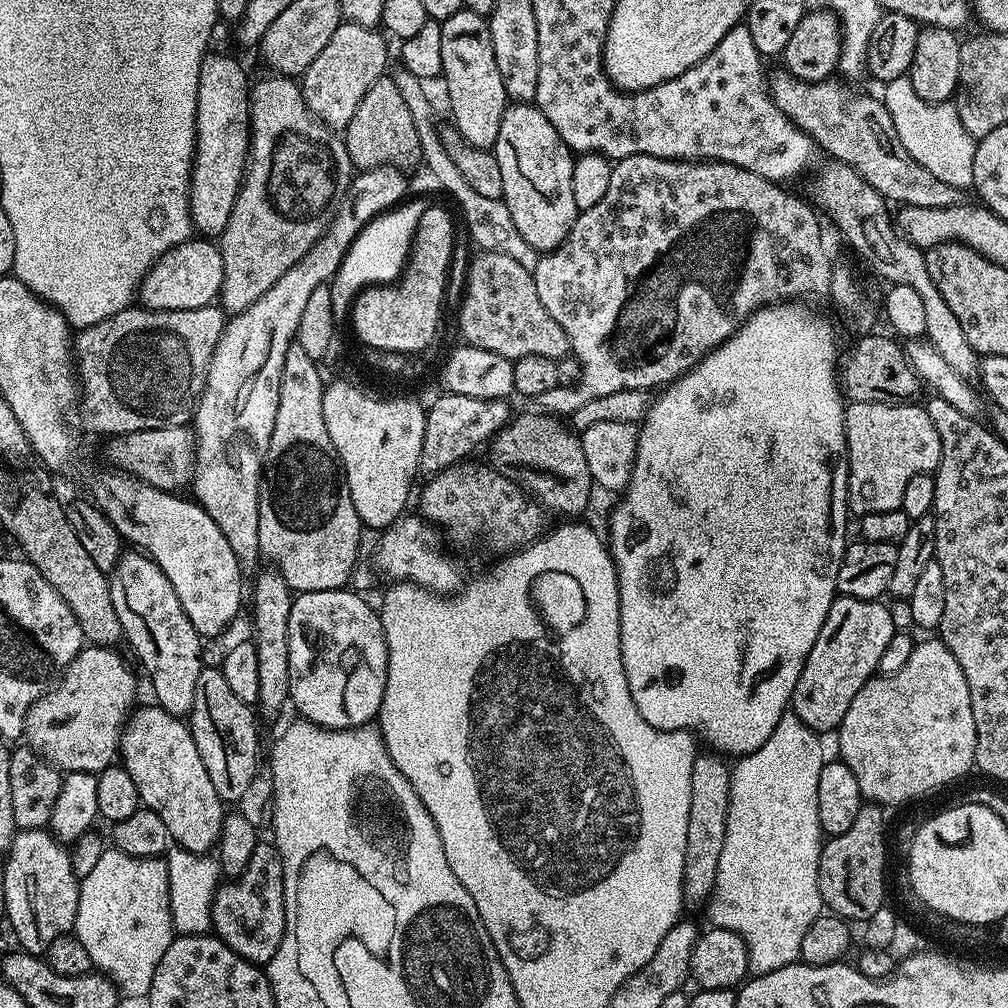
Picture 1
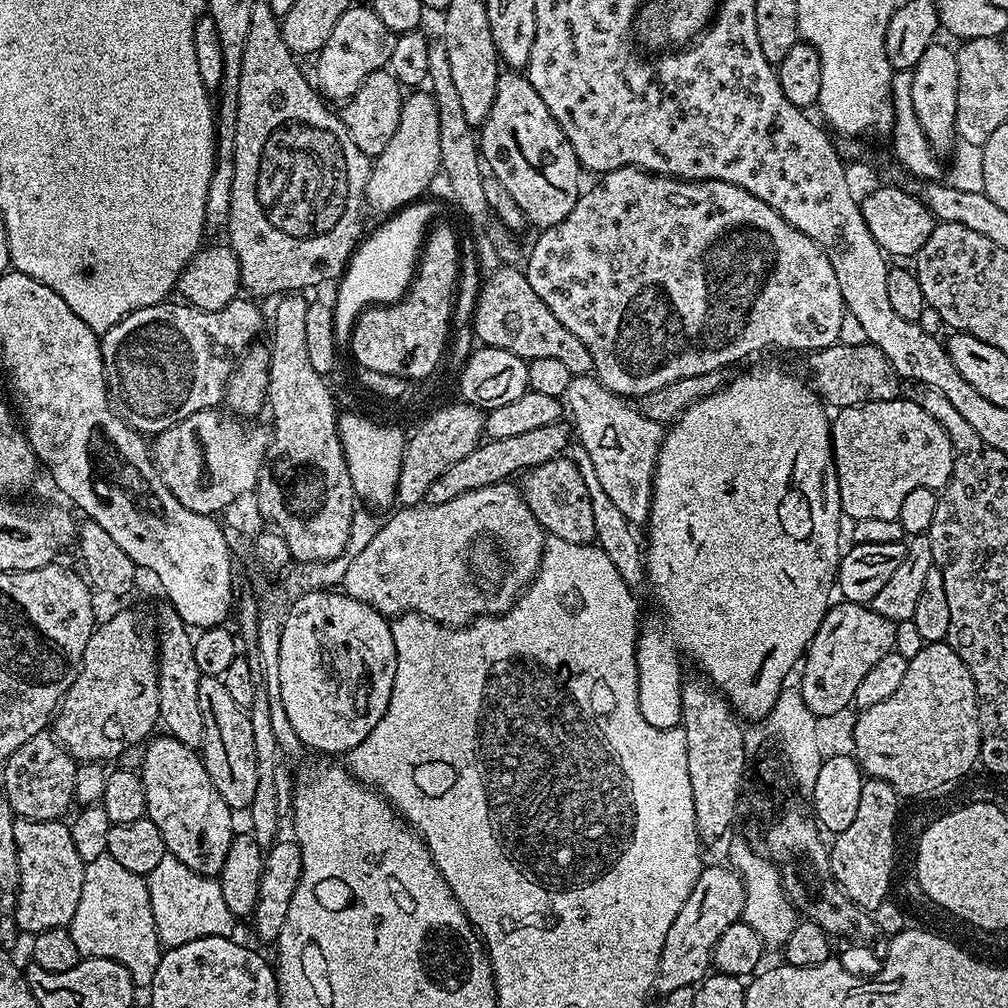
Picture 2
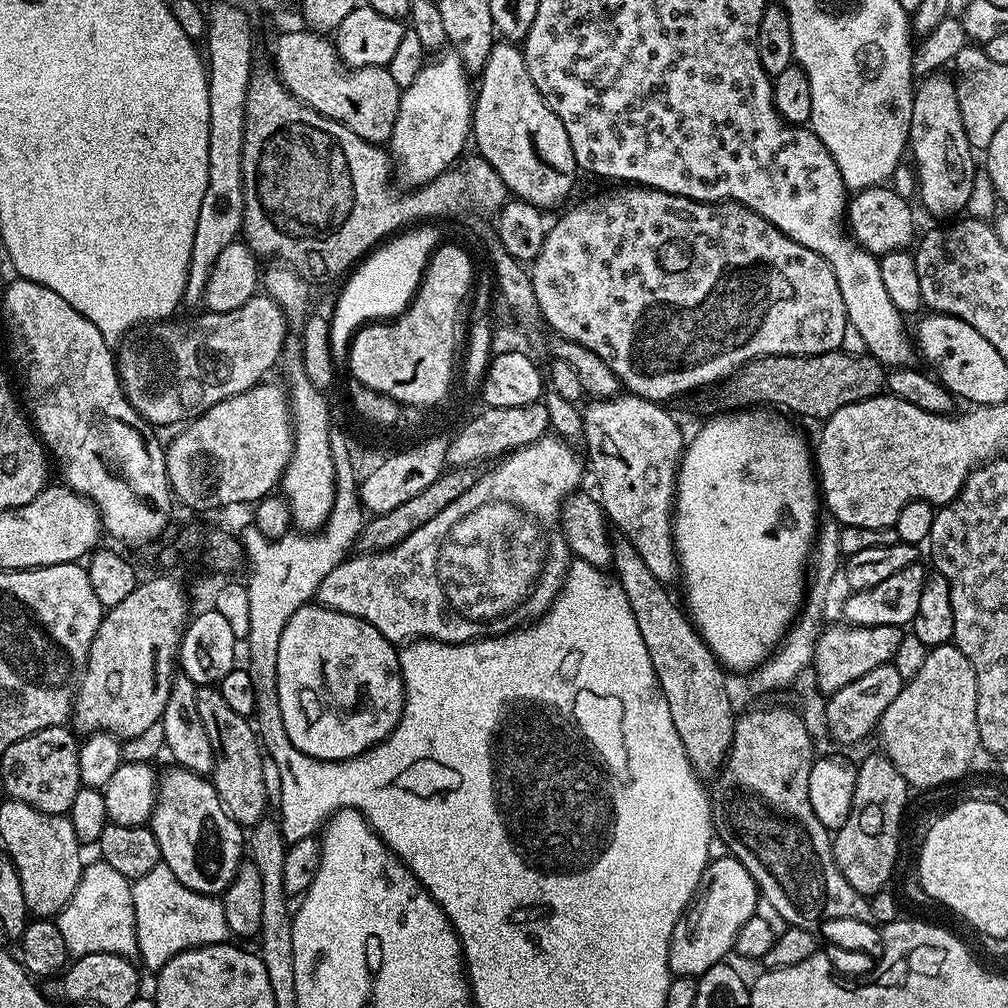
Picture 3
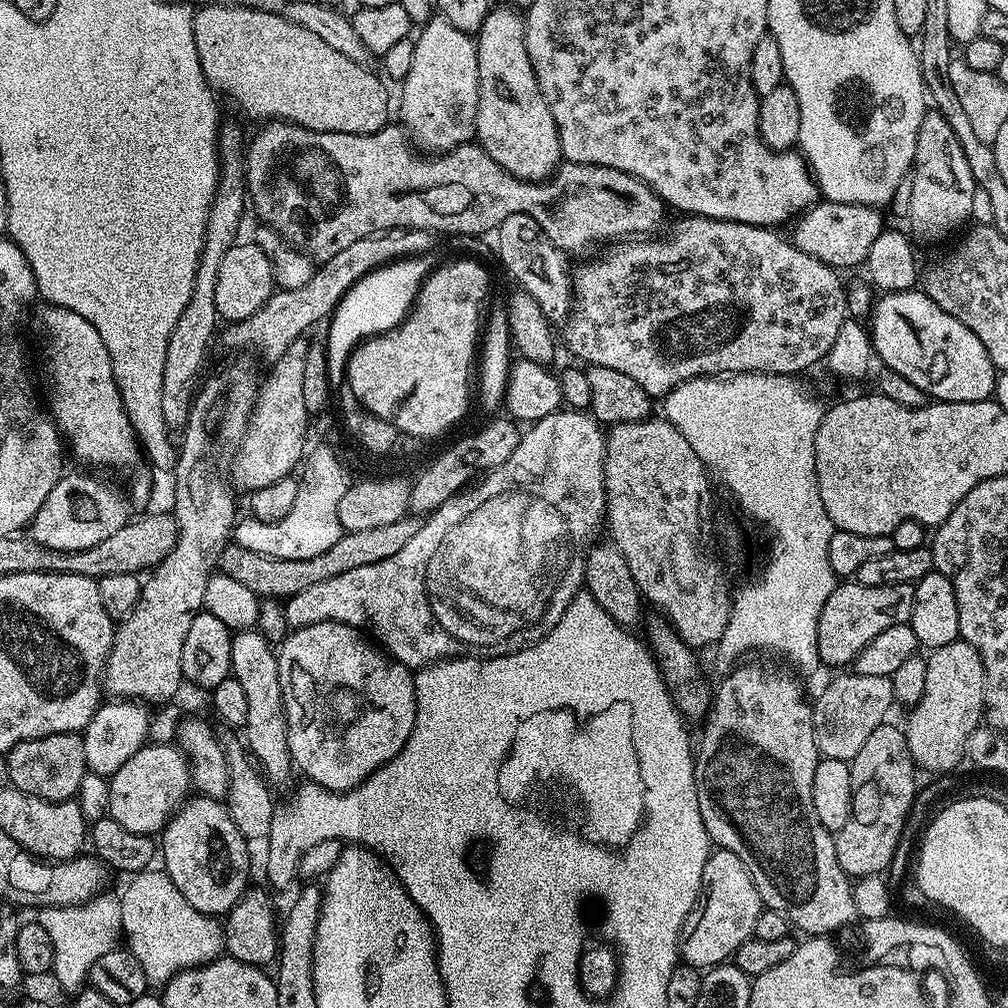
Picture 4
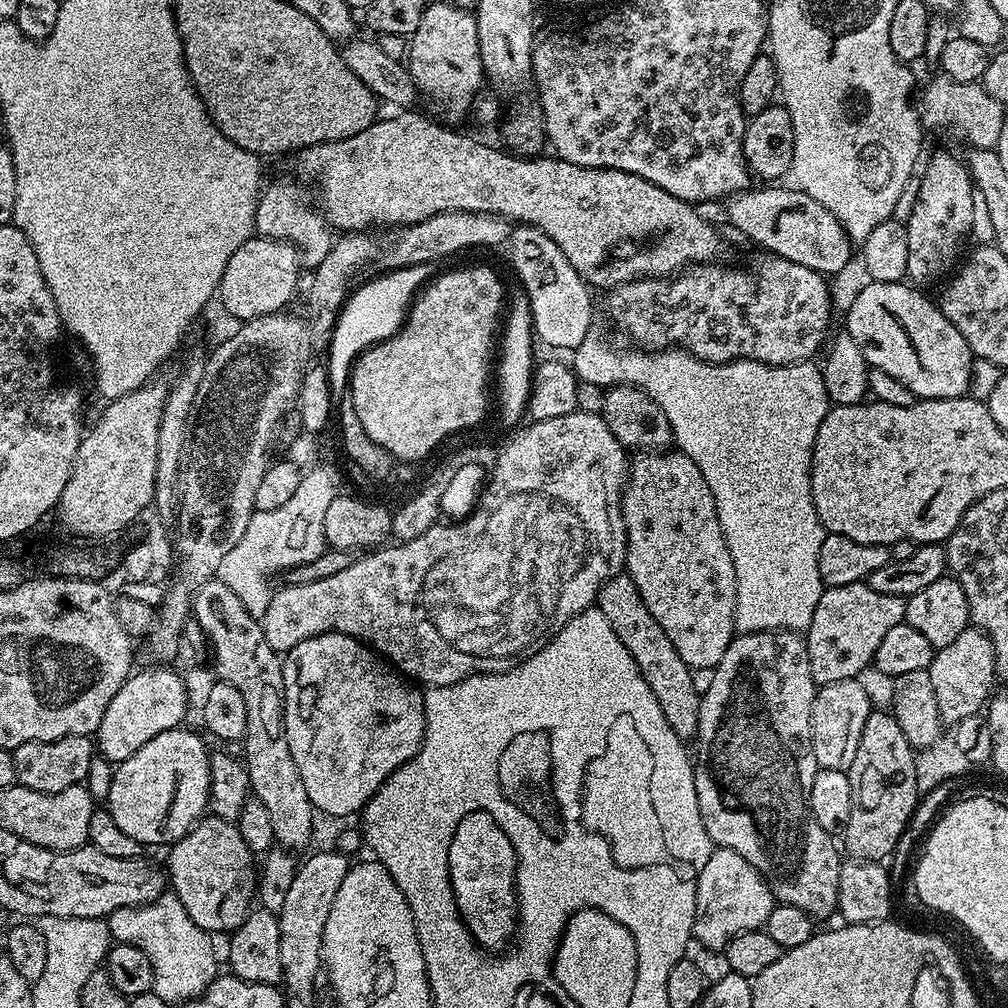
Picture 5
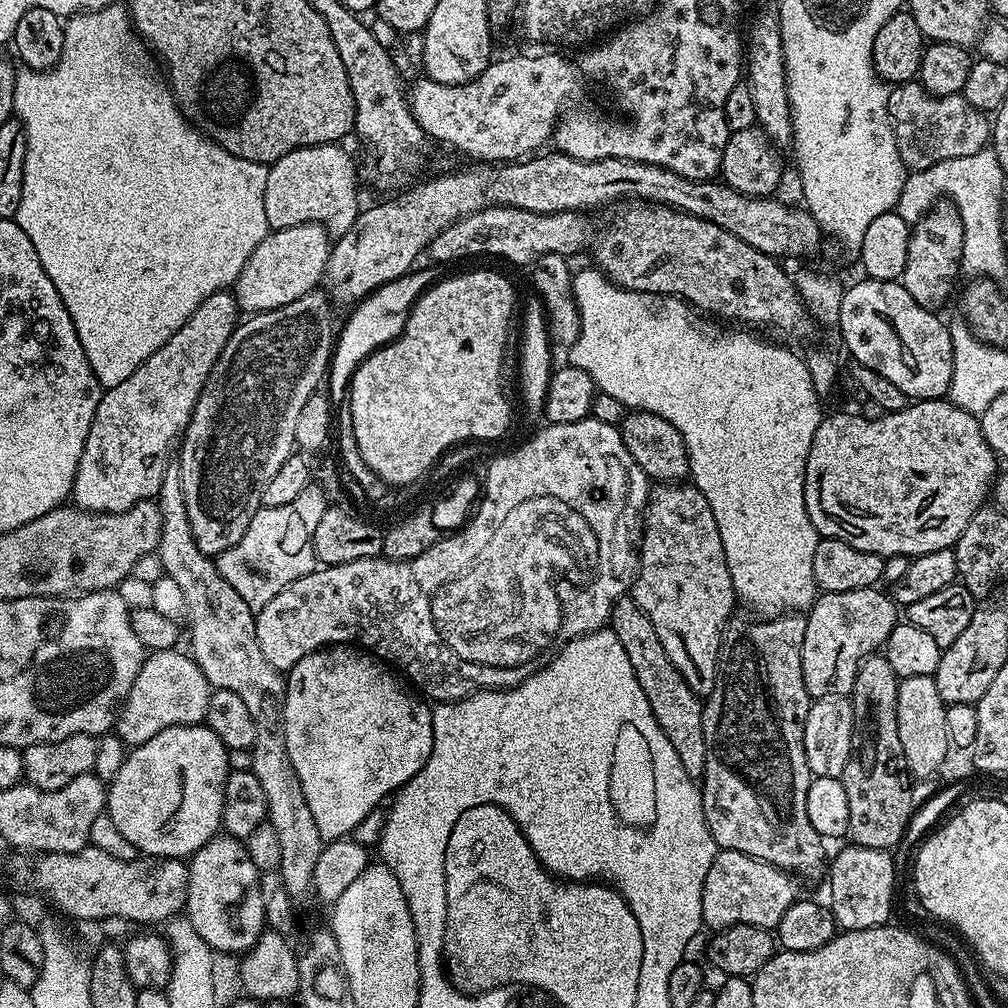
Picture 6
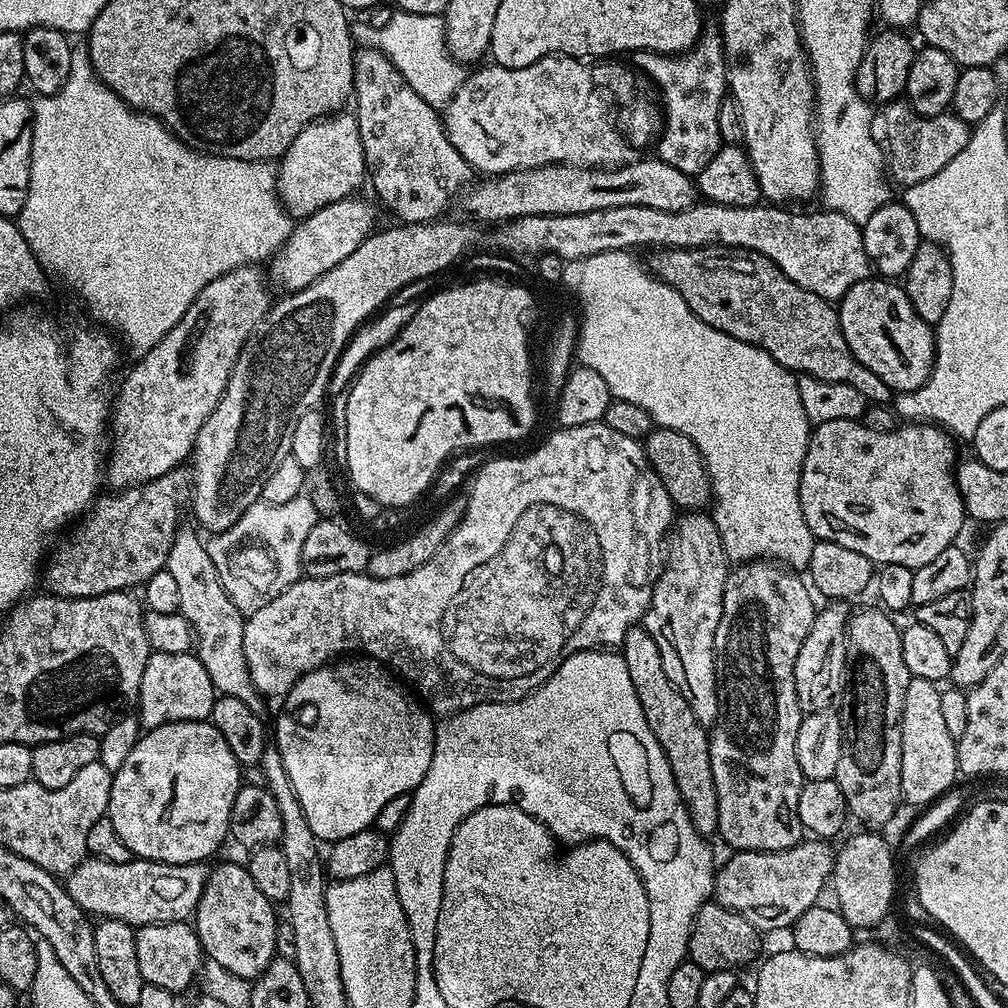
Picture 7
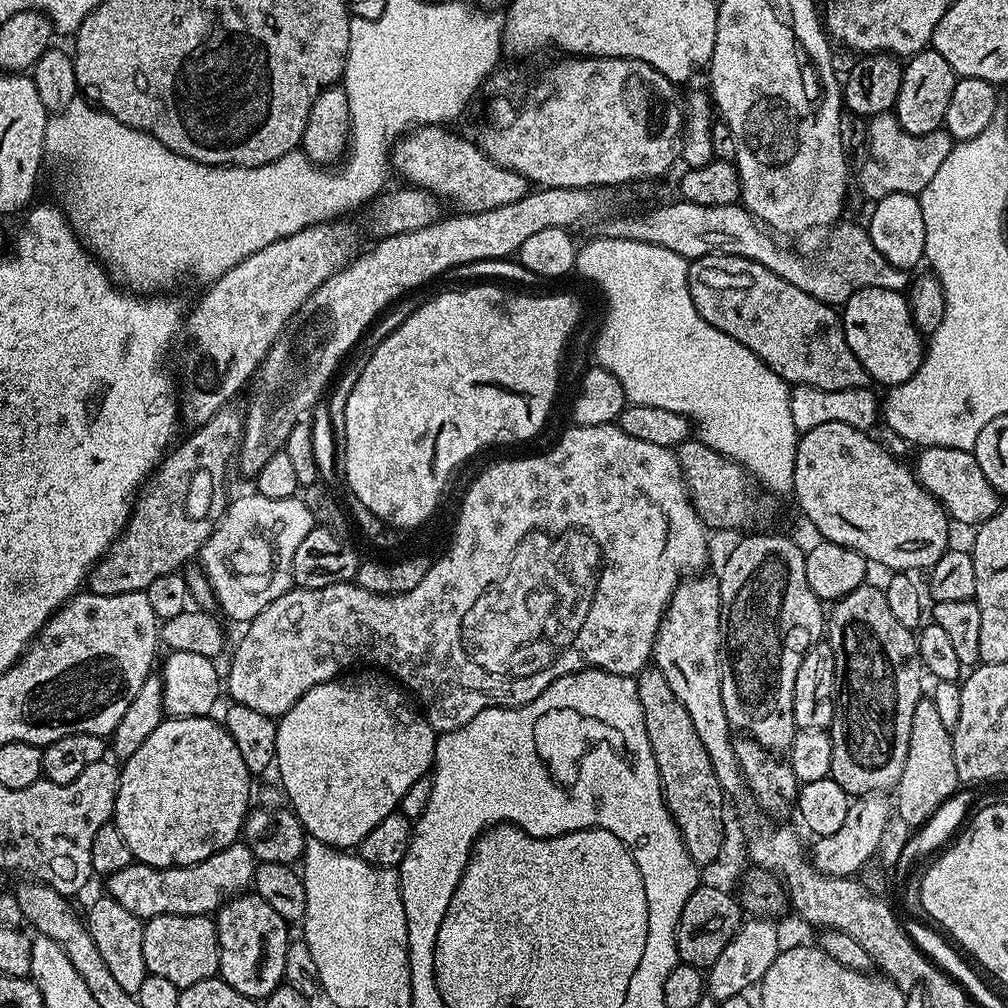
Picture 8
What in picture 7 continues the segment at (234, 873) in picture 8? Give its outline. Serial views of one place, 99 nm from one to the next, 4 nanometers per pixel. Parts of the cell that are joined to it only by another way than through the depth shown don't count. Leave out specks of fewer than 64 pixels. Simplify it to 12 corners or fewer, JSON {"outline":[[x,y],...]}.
{"outline":[[86,858],[66,877],[96,918],[133,926],[195,917],[209,871]]}

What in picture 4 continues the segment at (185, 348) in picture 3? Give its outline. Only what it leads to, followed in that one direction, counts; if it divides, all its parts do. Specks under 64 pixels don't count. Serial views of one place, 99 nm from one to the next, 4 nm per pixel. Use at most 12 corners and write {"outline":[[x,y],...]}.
{"outline":[[391,228],[353,242],[306,286],[280,288],[222,340],[268,362],[331,317],[364,275],[431,253],[433,233]]}

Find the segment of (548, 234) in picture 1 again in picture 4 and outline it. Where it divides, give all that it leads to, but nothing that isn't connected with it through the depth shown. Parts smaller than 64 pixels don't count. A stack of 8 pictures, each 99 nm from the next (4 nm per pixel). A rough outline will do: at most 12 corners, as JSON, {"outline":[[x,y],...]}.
{"outline":[[493,7],[475,42],[475,139],[520,180],[562,163],[524,16]]}

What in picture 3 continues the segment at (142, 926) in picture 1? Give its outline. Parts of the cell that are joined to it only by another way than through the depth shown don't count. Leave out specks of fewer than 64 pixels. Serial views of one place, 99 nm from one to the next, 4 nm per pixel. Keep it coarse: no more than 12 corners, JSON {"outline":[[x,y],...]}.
{"outline":[[85,863],[55,917],[73,957],[135,953],[132,884]]}

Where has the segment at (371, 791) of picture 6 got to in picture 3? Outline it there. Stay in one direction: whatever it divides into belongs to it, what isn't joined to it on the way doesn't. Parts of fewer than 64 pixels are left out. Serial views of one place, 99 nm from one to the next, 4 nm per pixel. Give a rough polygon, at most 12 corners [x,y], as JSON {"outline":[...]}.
{"outline":[[304,604],[278,642],[290,742],[350,760],[396,729],[397,645]]}

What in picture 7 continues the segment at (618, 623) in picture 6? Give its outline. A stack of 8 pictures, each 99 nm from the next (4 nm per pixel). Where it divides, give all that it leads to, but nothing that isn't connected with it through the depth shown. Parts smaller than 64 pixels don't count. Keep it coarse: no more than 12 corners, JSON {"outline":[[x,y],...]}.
{"outline":[[658,642],[622,645],[658,746],[698,834],[715,837],[709,729],[666,678]]}

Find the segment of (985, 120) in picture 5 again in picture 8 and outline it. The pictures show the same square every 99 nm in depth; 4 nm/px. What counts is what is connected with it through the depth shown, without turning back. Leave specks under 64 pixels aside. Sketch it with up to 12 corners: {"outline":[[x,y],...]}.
{"outline":[[871,117],[860,188],[919,194],[946,162],[946,131],[910,134]]}

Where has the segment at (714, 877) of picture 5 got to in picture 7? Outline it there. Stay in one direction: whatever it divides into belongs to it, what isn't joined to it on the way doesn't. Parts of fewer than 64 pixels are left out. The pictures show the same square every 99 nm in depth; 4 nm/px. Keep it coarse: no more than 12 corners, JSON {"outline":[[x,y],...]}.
{"outline":[[808,838],[737,852],[715,903],[761,933],[791,929],[821,899],[834,848]]}

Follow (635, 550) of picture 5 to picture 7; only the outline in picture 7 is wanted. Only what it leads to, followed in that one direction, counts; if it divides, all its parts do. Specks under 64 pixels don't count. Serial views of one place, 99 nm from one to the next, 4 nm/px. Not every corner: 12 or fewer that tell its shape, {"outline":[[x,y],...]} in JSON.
{"outline":[[707,511],[677,515],[642,627],[710,726],[730,561]]}

